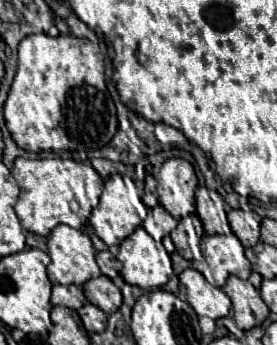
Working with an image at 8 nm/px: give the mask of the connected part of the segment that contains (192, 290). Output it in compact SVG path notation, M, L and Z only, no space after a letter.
M187 268L179 274L178 278L178 297L191 304L191 308L199 316L217 320L217 318L225 318L229 314L231 300L227 298L227 294L221 288L209 284L201 272L197 272L195 268Z

